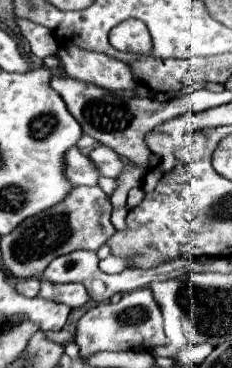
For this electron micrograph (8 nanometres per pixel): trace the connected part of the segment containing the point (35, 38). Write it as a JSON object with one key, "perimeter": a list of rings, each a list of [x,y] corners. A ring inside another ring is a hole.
{"perimeter":[[[16,17],[16,23],[22,31],[22,35],[30,41],[30,47],[32,47],[32,53],[40,59],[44,59],[46,55],[54,55],[56,53],[56,39],[52,37],[52,31],[48,31],[46,27],[42,25],[34,25],[30,21],[24,21],[24,19],[18,19]]]}

